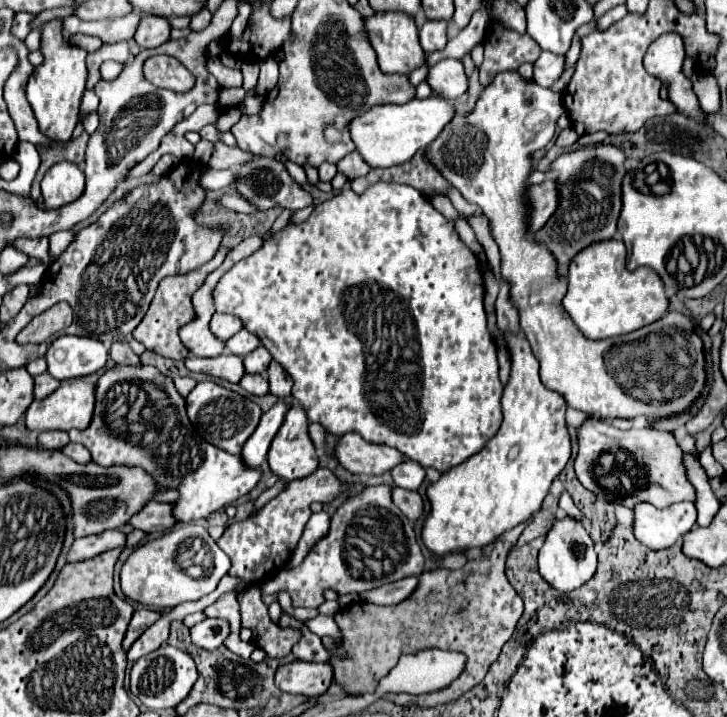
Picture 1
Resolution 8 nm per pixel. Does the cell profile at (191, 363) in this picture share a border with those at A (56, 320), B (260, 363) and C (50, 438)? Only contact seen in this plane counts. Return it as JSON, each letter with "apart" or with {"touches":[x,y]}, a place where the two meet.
{"A":"apart","B":{"touches":[243,365]},"C":"apart"}

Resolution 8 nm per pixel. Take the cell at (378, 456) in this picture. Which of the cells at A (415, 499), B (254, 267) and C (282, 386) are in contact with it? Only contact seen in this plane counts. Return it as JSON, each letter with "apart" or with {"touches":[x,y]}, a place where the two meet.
{"A":"apart","B":{"touches":[373,442]},"C":"apart"}

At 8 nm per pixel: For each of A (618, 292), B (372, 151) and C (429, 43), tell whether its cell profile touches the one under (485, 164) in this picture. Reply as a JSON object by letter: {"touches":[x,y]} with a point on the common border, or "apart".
{"A":{"touches":[603,338]},"B":{"touches":[440,133]},"C":"apart"}

